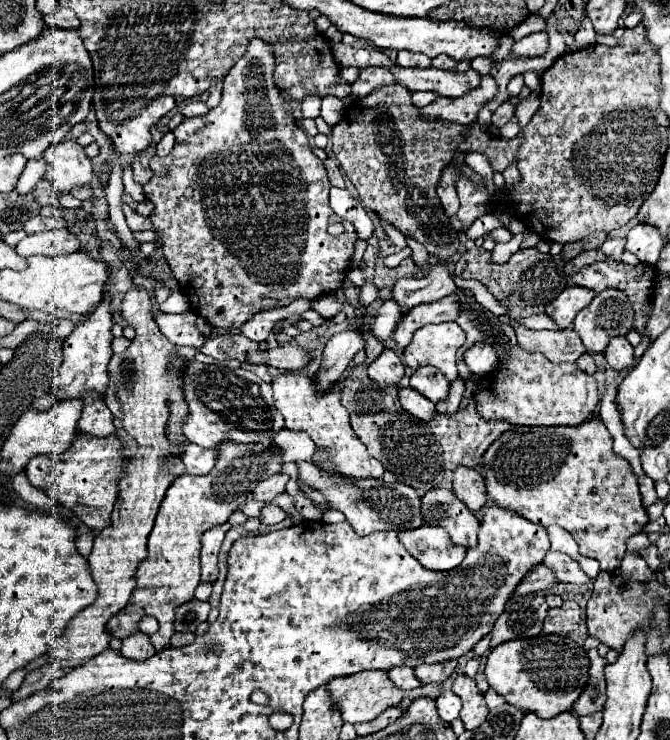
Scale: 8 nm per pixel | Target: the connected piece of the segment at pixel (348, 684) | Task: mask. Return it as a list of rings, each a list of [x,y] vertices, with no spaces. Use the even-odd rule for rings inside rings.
[[[360,671],[358,675],[346,675],[332,679],[328,683],[330,693],[340,703],[342,719],[346,723],[362,723],[362,721],[374,721],[382,711],[388,707],[398,707],[404,699],[404,691],[398,689],[390,679],[386,671]]]

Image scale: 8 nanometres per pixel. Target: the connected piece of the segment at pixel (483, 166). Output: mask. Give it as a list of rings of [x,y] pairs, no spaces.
[[[470,153],[469,156],[466,157],[465,163],[468,166],[480,174],[486,180],[486,188],[488,189],[488,193],[490,195],[494,195],[494,181],[493,181],[493,169],[486,157],[486,155],[482,153]]]

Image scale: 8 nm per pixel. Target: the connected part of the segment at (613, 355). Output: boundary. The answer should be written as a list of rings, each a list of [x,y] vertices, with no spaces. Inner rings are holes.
[[[614,337],[614,339],[610,339],[610,343],[604,351],[604,357],[612,369],[622,371],[622,369],[634,365],[634,347],[624,337]]]

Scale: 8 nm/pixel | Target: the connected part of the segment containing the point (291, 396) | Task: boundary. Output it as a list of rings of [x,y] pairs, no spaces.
[[[290,373],[290,375],[276,377],[272,381],[272,389],[274,389],[276,409],[284,415],[286,429],[308,433],[310,439],[316,443],[316,447],[324,449],[328,453],[330,467],[320,467],[322,471],[336,473],[344,479],[364,479],[364,477],[380,479],[382,477],[382,473],[384,473],[382,463],[368,455],[364,443],[354,435],[354,431],[350,427],[348,411],[340,403],[342,383],[336,385],[330,393],[318,395],[314,389],[314,379],[302,377],[298,373]]]

